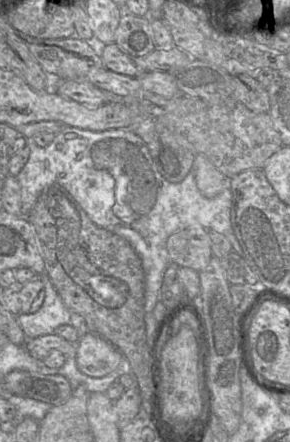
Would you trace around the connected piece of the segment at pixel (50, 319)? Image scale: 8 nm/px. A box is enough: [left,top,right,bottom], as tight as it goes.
[17,273,71,339]

